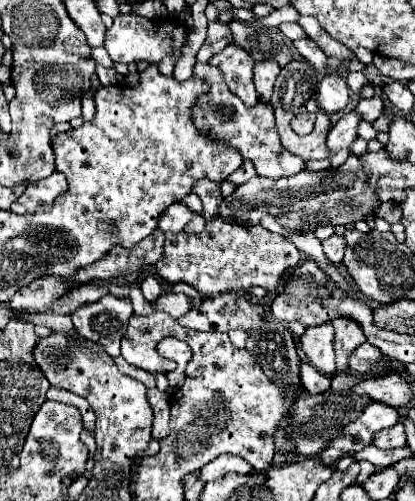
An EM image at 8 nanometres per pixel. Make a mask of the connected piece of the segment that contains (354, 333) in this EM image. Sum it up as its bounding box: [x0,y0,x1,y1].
[331,318,367,372]

